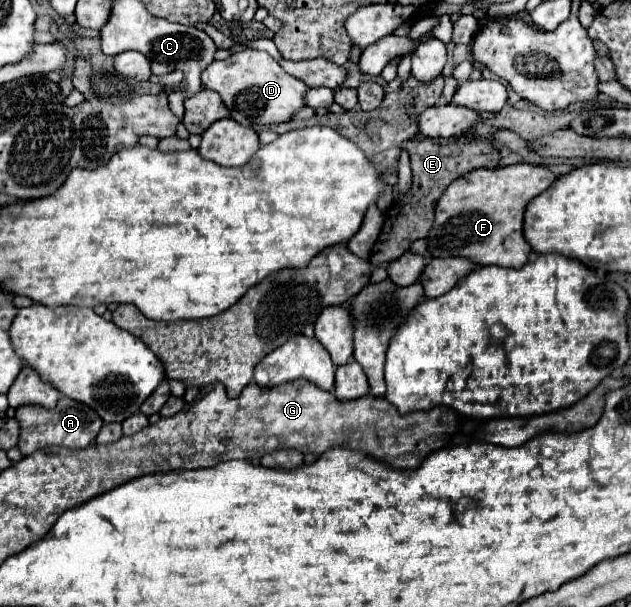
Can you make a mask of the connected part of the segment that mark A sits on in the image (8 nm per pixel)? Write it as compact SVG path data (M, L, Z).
M62 396L54 410L46 410L40 406L22 406L16 410L16 420L20 424L20 440L16 448L22 452L22 456L30 456L32 452L46 446L66 446L70 450L88 448L104 426L102 418L90 406L70 400L68 396Z

